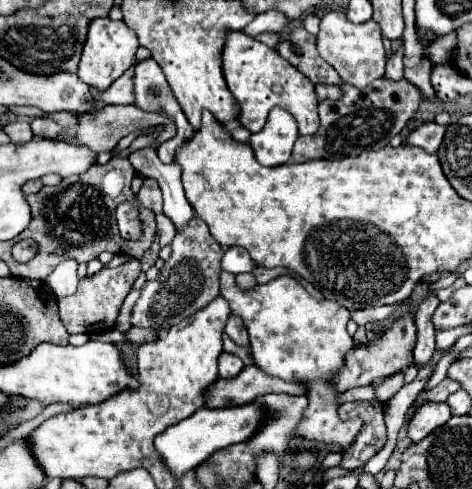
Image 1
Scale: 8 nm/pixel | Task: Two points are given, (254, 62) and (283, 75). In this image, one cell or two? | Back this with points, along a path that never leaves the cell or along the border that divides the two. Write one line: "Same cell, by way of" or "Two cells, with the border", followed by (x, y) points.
Same cell, by way of (280, 78)

